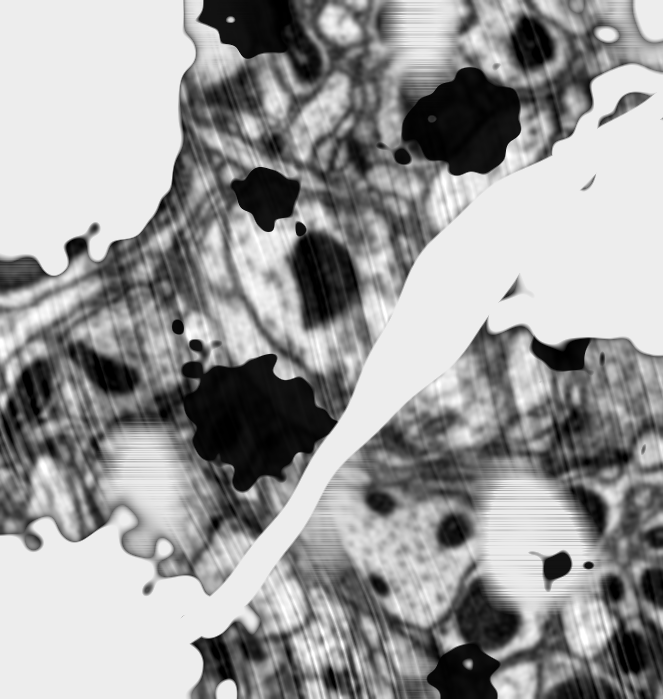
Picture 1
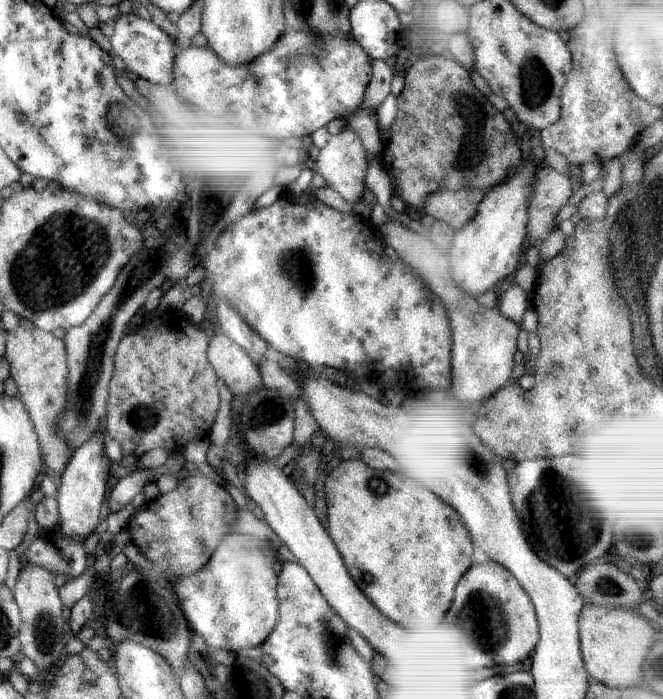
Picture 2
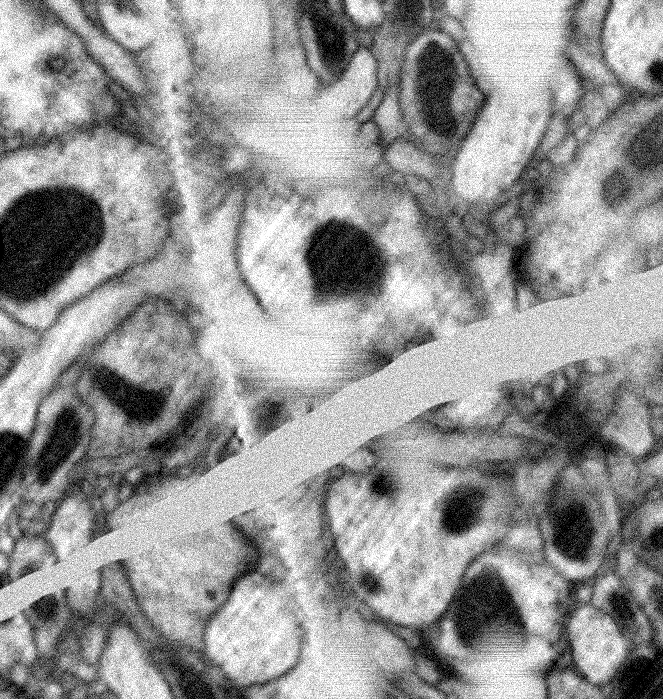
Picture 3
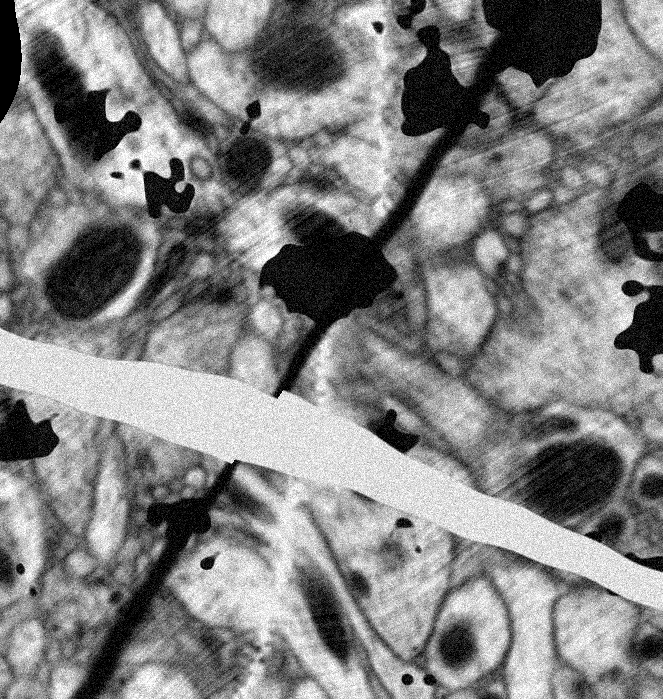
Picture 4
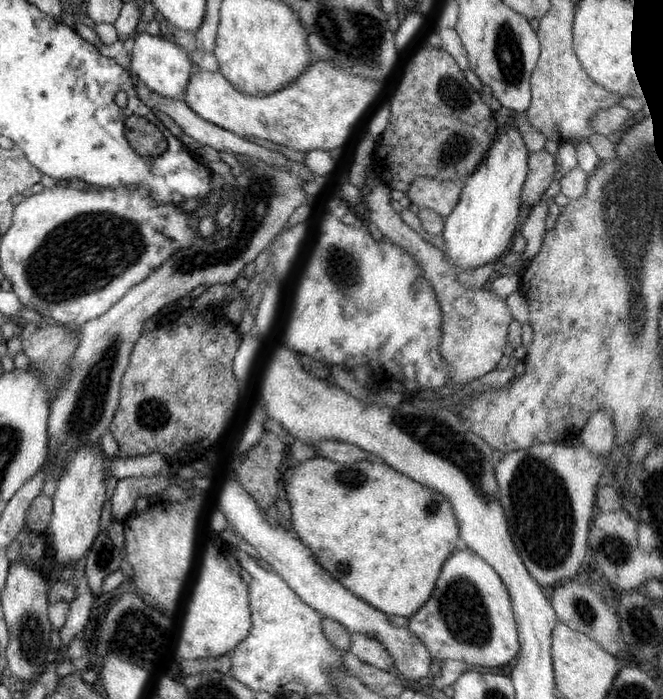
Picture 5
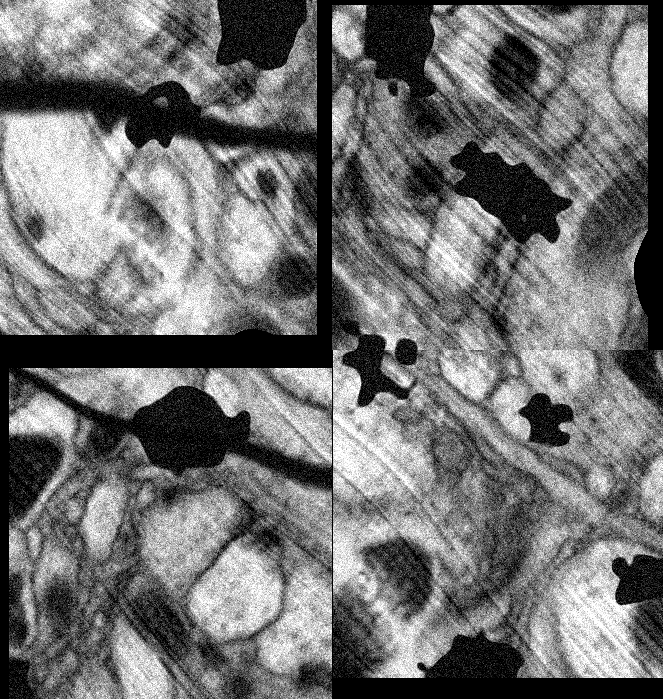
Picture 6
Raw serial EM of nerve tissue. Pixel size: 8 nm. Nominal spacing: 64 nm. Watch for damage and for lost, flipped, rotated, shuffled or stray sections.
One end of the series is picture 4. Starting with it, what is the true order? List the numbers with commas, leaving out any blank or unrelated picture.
4, 2, 5, 6, 1, 3

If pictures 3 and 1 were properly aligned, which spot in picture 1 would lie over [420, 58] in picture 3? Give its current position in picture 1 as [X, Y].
[402, 76]

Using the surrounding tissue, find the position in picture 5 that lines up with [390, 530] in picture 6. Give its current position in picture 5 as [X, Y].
[94, 200]

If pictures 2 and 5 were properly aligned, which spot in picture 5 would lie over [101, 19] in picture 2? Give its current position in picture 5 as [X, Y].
[122, 40]

